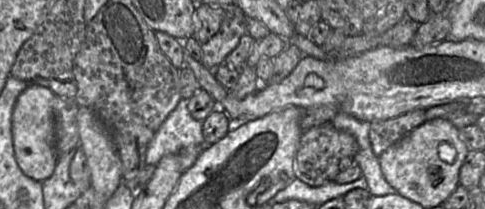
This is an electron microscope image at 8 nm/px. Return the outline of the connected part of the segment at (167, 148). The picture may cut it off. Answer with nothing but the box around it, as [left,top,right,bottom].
[146,99,206,165]

